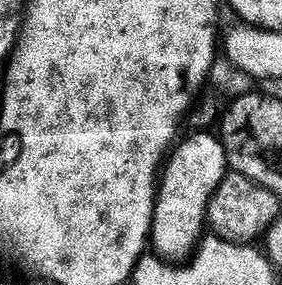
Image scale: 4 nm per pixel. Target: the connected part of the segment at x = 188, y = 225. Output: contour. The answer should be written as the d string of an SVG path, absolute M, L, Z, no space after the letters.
M210 132L195 133L188 141L181 141L175 147L176 152L171 153L158 184L156 211L152 217L151 249L172 264L193 257L206 230L209 202L229 169L219 137Z

